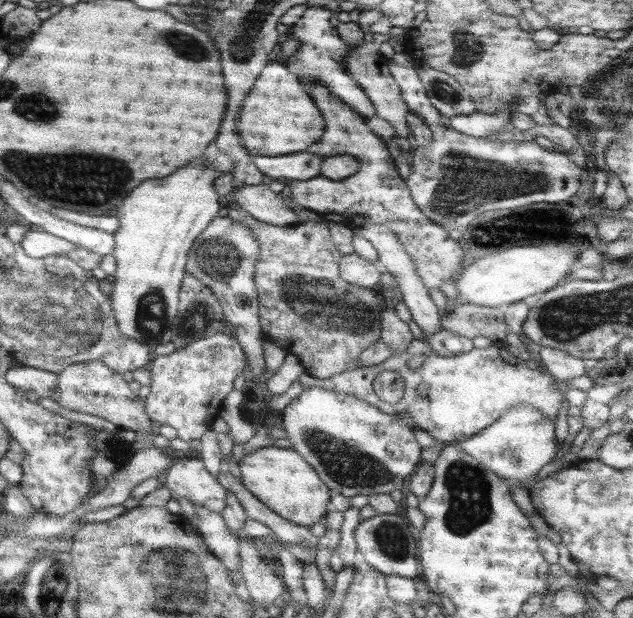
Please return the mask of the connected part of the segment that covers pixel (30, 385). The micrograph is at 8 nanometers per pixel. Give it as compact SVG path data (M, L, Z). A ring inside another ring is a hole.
M18 365L9 367L5 371L5 381L13 385L17 391L35 392L38 398L51 398L55 400L55 381L57 373L47 372L45 369L37 369Z

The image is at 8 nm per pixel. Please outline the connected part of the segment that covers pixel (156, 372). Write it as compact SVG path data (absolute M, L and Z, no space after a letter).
M228 330L193 340L167 355L152 355L148 376L151 378L149 393L143 402L144 411L149 420L159 422L161 426L169 426L177 433L179 440L189 443L198 440L212 420L218 416L223 398L233 389L233 380L240 373L246 373L246 358L241 345L235 341Z

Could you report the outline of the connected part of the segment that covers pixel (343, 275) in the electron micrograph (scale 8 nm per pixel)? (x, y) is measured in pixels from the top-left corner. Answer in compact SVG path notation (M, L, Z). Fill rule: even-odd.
M356 254L342 255L338 262L338 269L339 278L346 284L364 290L376 290L380 284L381 271L378 264L369 263Z

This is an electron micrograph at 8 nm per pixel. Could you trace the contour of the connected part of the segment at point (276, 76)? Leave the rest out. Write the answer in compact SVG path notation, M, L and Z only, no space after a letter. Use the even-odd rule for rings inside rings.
M285 61L268 62L256 78L237 114L237 134L251 156L301 152L321 136L323 120Z

